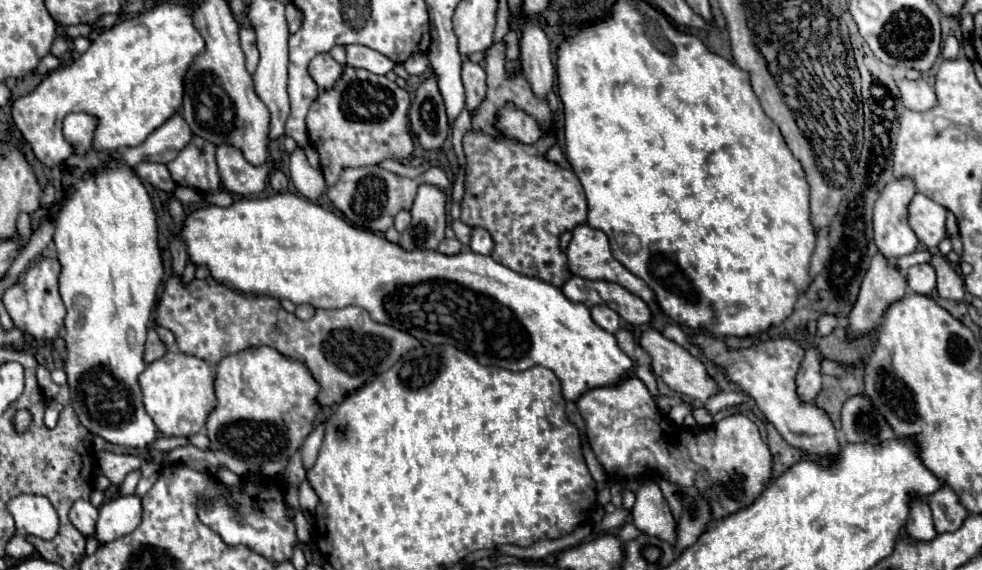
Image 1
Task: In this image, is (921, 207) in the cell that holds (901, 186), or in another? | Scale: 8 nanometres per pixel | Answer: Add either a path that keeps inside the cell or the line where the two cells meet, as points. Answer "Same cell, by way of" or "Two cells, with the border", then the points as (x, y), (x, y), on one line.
Two cells, with the border (919, 192), (917, 195), (914, 195), (911, 206), (908, 207), (908, 215), (910, 227), (914, 230), (921, 245)

